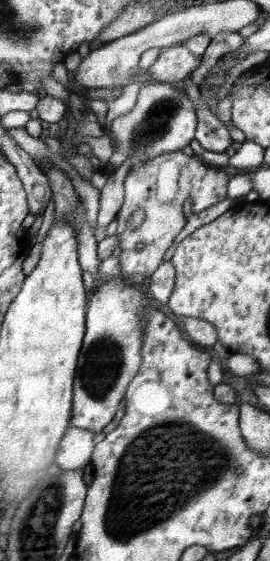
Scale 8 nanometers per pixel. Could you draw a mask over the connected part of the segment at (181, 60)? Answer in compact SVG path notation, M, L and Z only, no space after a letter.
M185 45L170 46L161 50L148 73L153 81L182 83L201 62L202 56L194 55Z

